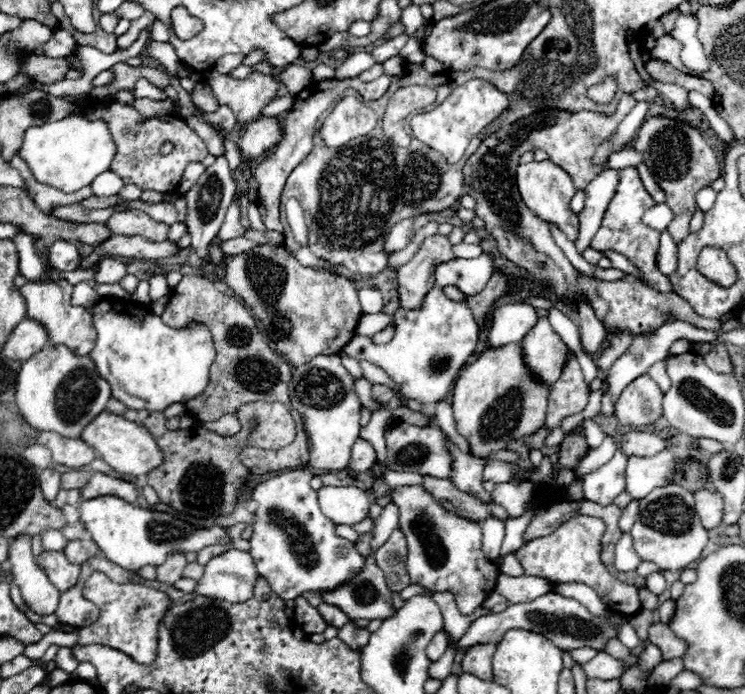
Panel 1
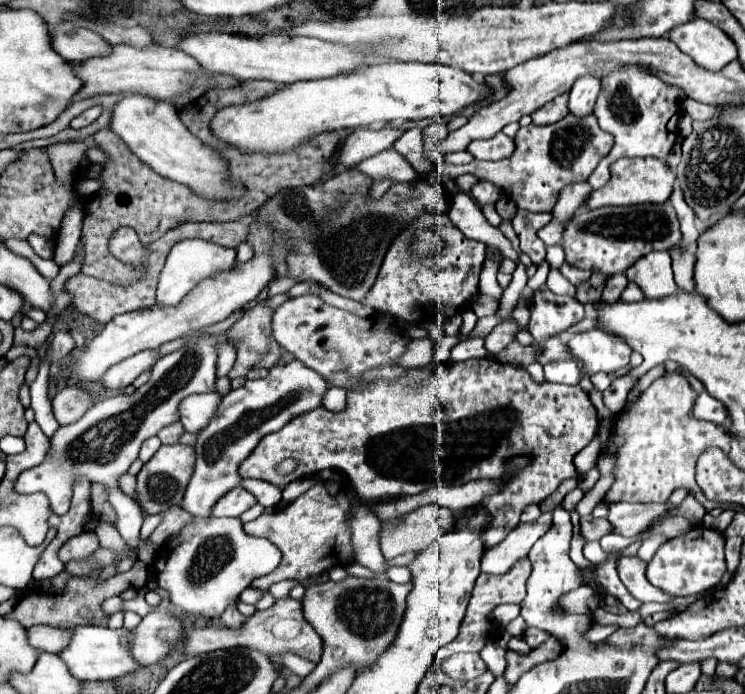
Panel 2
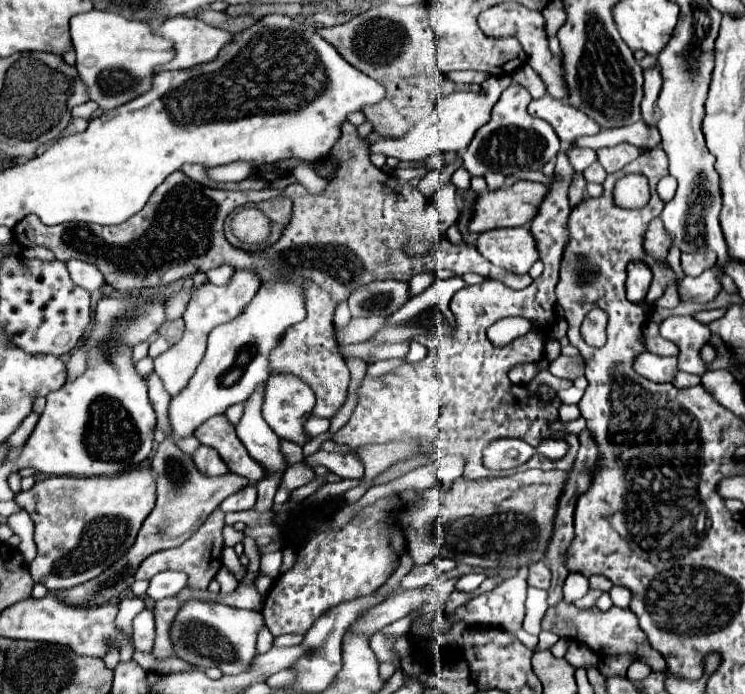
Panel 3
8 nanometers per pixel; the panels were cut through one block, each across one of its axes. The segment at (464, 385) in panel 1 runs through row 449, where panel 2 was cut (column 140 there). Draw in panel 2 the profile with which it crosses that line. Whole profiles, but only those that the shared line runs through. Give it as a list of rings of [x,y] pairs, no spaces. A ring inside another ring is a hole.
[[[182,444],[160,446],[160,450],[142,466],[142,470],[136,476],[138,478],[136,494],[138,494],[138,502],[142,510],[146,514],[158,514],[172,506],[178,506],[194,474],[194,462],[196,462],[196,454],[192,446],[182,446]]]

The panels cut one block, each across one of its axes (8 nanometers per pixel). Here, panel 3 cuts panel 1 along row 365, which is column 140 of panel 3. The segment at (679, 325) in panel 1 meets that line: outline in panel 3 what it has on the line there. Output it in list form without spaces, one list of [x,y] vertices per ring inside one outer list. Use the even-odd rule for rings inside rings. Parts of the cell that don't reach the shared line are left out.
[[[144,610],[134,618],[134,648],[142,654],[150,652],[154,644],[154,616],[152,610]]]

